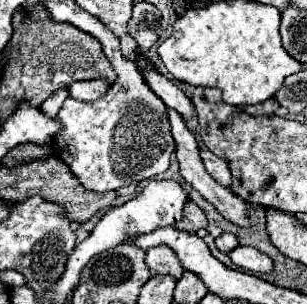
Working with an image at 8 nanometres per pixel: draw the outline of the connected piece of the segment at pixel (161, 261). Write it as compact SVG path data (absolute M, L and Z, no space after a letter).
M164 244L160 246L154 246L154 248L148 248L146 250L146 266L156 272L156 274L170 274L174 276L176 280L182 276L184 268L178 260L178 256Z

